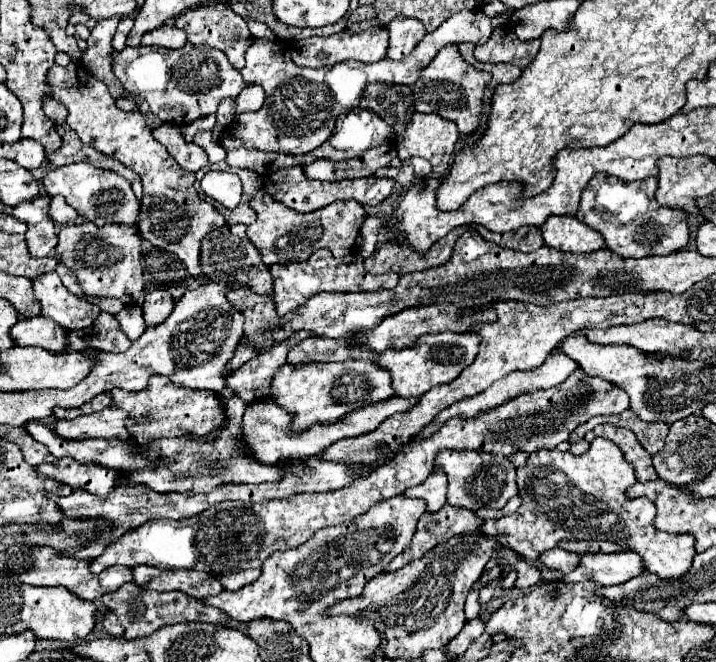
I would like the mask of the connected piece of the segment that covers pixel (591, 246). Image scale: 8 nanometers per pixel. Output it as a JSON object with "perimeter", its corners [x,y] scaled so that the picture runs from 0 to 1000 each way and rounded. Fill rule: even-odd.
{"perimeter":[[[768,326],[757,341],[763,372],[785,381],[830,381],[844,375],[844,360],[804,326]]]}

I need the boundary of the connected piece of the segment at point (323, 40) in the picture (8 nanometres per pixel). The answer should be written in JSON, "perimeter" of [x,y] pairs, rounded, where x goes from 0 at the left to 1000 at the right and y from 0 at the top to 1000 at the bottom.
{"perimeter":[[[514,42],[508,48],[472,48],[466,54],[436,54],[427,60],[419,60],[408,73],[408,91],[416,100],[427,103],[450,103],[450,100],[464,100],[469,94],[480,91],[503,91],[503,94],[528,94],[539,88],[539,69],[542,69],[542,51],[539,42]]]}

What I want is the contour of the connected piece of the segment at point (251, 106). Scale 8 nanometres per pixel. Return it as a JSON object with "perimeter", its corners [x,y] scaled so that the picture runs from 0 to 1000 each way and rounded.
{"perimeter":[[[344,130],[330,148],[330,172],[363,166],[369,154],[369,136],[363,130]]]}

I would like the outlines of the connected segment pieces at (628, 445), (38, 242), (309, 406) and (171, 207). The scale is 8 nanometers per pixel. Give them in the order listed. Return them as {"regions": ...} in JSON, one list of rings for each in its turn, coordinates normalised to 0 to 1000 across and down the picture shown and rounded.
{"regions":[[[[841,640],[841,644],[830,647],[830,656],[858,668],[869,680],[874,695],[885,704],[885,716],[888,716],[891,728],[908,728],[908,725],[919,722],[916,710],[911,707],[911,689],[894,674],[894,668],[891,668],[891,662],[885,659],[883,650]]],[[[59,293],[59,296],[50,296],[42,305],[47,305],[42,311],[50,311],[50,335],[39,335],[39,350],[36,350],[39,378],[42,378],[42,384],[47,390],[70,387],[73,378],[78,375],[78,369],[81,369],[75,335],[67,326],[70,296],[67,293]]],[[[483,544],[472,550],[439,550],[422,556],[399,550],[385,565],[377,586],[377,601],[411,625],[408,647],[413,653],[427,650],[439,637],[469,637],[478,625],[542,604],[547,598],[553,595],[547,586],[545,562],[520,544]]],[[[101,94],[95,103],[73,100],[67,124],[75,136],[75,148],[92,157],[98,169],[92,184],[112,211],[170,245],[176,254],[184,254],[198,269],[201,299],[193,332],[196,353],[218,375],[246,384],[274,423],[288,426],[288,414],[279,405],[279,366],[291,350],[310,344],[316,332],[296,308],[279,302],[271,284],[271,260],[251,254],[235,227],[212,208],[204,178],[196,169],[165,166],[148,127],[126,115],[112,97]]]]}

